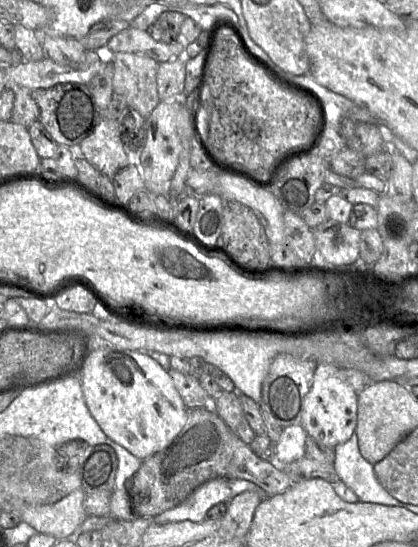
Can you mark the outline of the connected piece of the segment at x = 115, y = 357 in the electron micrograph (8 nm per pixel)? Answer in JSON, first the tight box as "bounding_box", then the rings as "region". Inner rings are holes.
{"bounding_box":[80,348,188,461],"region":[[[117,348],[90,349],[80,378],[87,407],[101,429],[142,461],[169,446],[186,423],[188,408],[172,378],[147,353]]]}

